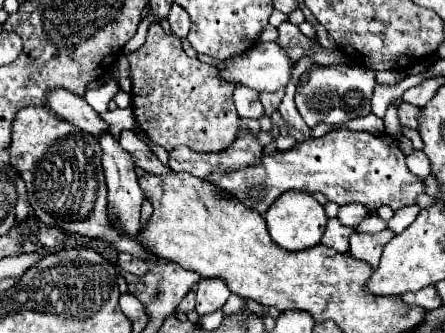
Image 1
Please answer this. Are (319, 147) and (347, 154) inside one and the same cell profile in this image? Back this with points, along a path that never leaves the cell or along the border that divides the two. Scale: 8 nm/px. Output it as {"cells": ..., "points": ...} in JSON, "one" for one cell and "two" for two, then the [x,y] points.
{"cells":"one","points":[[331,162]]}

